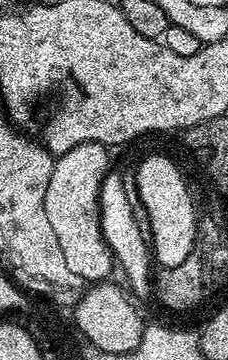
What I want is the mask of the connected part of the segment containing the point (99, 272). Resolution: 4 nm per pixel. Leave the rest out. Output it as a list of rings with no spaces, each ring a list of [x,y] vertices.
[[[89,142],[57,155],[52,168],[52,180],[48,180],[48,192],[44,196],[44,212],[48,216],[48,224],[52,224],[52,232],[56,232],[60,252],[64,252],[64,264],[68,264],[69,270],[76,272],[76,276],[80,276],[83,283],[86,284],[105,282],[113,275],[110,273],[116,270],[114,253],[110,251],[110,246],[104,240],[104,232],[100,224],[100,208],[98,207],[102,182],[112,170],[110,154],[111,151],[100,145],[99,142]]]

